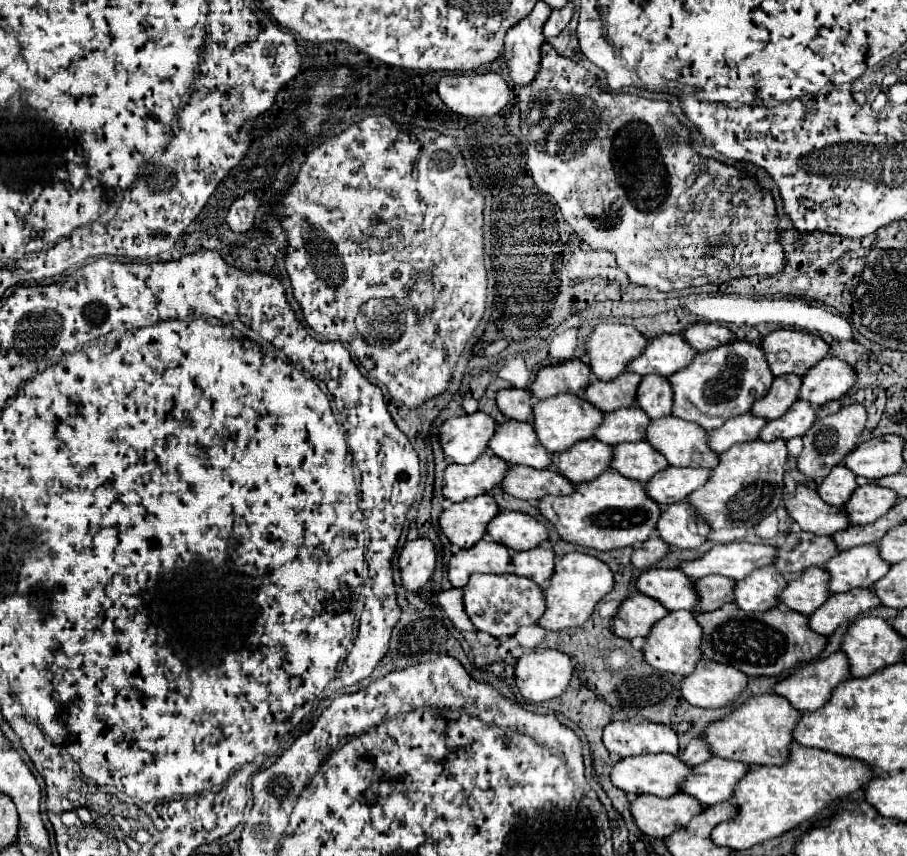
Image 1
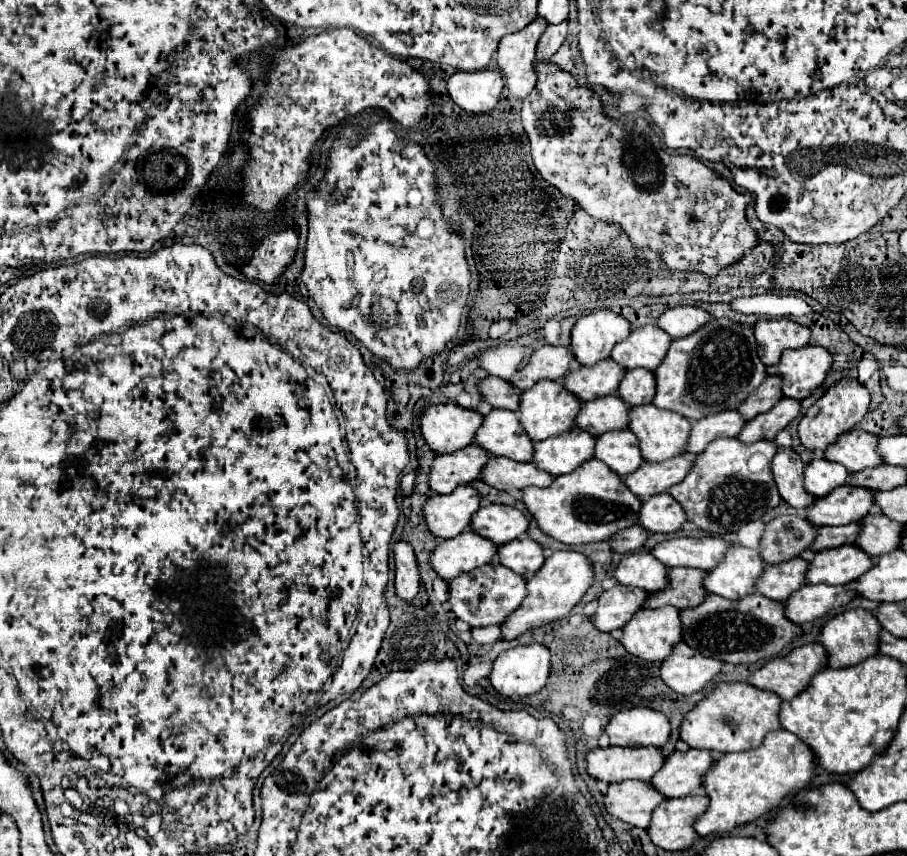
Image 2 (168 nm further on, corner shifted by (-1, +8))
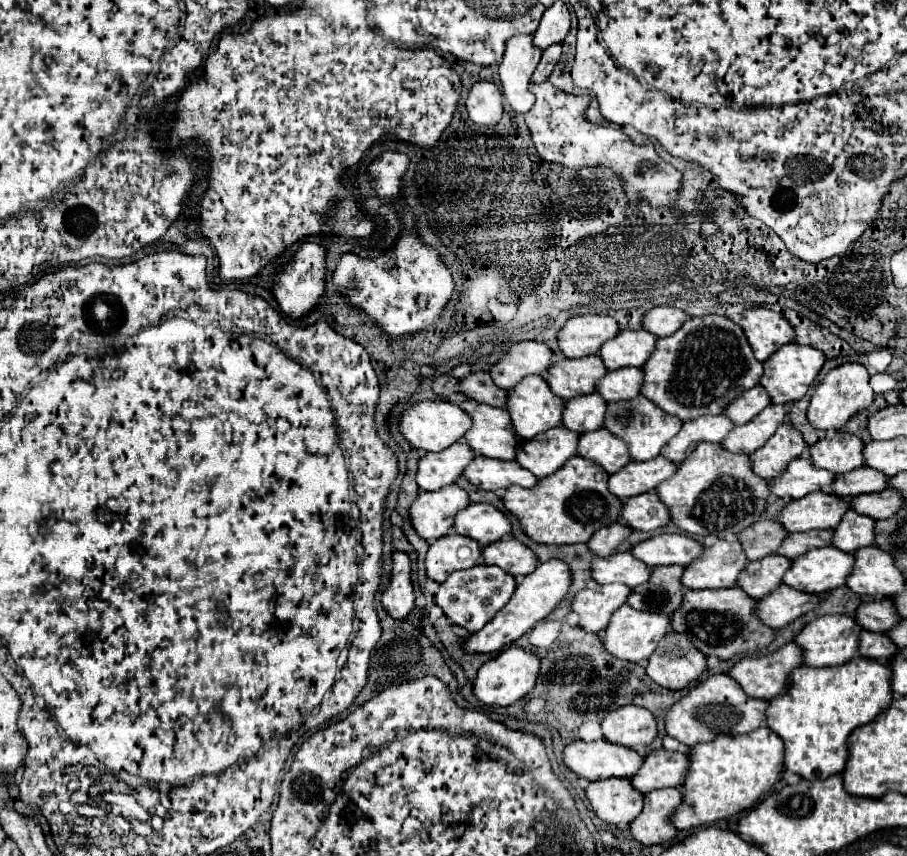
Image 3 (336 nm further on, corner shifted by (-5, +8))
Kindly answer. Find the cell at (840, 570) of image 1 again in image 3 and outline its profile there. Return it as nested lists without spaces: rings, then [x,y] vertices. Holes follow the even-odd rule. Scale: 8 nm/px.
[[[836,547],[812,549],[792,561],[784,583],[806,593],[826,593],[844,585],[852,567],[854,557],[850,553],[838,551]]]

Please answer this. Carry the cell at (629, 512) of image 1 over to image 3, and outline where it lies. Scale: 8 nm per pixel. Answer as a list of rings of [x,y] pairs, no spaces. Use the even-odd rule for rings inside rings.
[[[574,457],[556,473],[540,479],[538,487],[522,489],[510,487],[502,497],[506,509],[514,513],[526,535],[536,543],[574,545],[588,543],[588,539],[606,525],[620,519],[622,501],[608,491],[608,473],[590,459]]]

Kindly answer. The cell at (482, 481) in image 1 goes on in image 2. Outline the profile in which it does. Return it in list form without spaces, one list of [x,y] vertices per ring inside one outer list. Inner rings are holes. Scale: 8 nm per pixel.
[[[476,443],[454,453],[436,455],[428,473],[428,485],[436,493],[450,493],[460,483],[478,479],[486,461],[488,453]]]

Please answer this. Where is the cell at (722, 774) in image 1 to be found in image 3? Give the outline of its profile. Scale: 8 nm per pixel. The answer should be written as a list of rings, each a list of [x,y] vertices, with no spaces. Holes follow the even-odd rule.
[[[652,751],[646,755],[640,771],[630,779],[640,793],[656,791],[664,787],[682,787],[688,777],[690,755],[680,751]]]

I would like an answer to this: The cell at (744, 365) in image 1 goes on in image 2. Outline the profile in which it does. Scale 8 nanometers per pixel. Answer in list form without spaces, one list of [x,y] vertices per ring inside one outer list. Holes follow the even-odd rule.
[[[728,317],[710,319],[698,331],[674,339],[662,363],[654,369],[654,375],[656,395],[652,403],[660,409],[680,413],[690,421],[698,421],[702,415],[738,409],[740,403],[768,377],[766,365],[756,353],[754,333]]]

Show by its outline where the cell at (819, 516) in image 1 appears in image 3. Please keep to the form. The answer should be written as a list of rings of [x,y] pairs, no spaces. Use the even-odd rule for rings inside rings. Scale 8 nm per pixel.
[[[782,425],[780,431],[776,431],[762,449],[750,455],[752,469],[766,481],[776,479],[776,475],[782,475],[784,467],[788,467],[792,459],[798,459],[802,451],[804,451],[804,439],[800,431]]]

